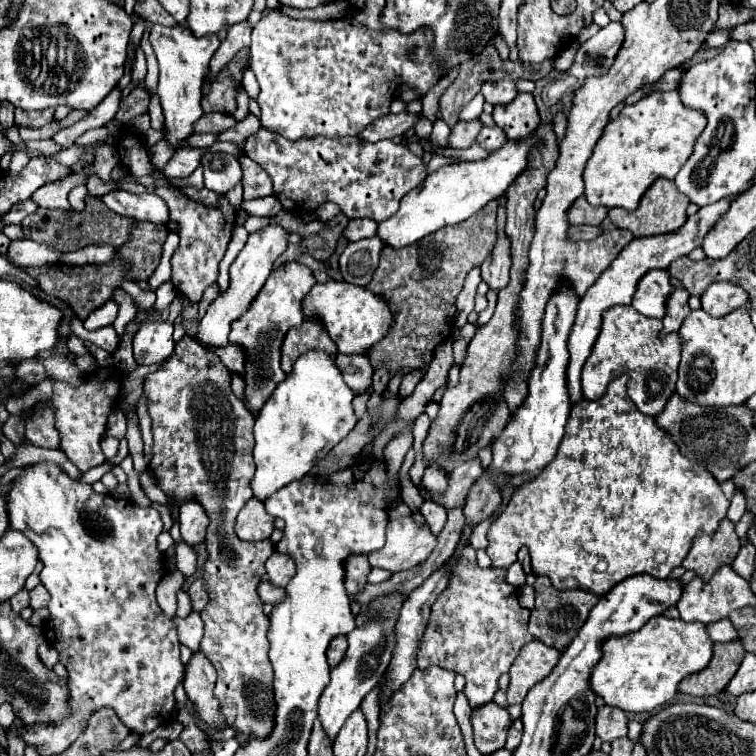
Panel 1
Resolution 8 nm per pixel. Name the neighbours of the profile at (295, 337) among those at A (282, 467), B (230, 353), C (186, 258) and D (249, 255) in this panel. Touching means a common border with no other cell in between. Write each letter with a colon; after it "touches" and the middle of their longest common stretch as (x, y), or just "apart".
A: touches (307, 352)
B: apart
C: apart
D: apart

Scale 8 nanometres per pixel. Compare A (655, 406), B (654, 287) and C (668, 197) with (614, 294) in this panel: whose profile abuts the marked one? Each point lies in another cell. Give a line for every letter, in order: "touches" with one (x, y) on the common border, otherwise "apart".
A: touches (594, 343)
B: touches (641, 278)
C: touches (663, 233)

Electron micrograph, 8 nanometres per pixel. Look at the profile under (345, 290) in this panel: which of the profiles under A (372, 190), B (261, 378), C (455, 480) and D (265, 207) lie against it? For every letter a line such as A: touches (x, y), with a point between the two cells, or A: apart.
A: apart
B: touches (303, 299)
C: apart
D: apart

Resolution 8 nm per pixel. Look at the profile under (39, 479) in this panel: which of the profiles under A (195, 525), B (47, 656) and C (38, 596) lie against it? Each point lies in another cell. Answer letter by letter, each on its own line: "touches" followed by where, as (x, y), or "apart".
A: apart
B: touches (54, 648)
C: touches (48, 593)

